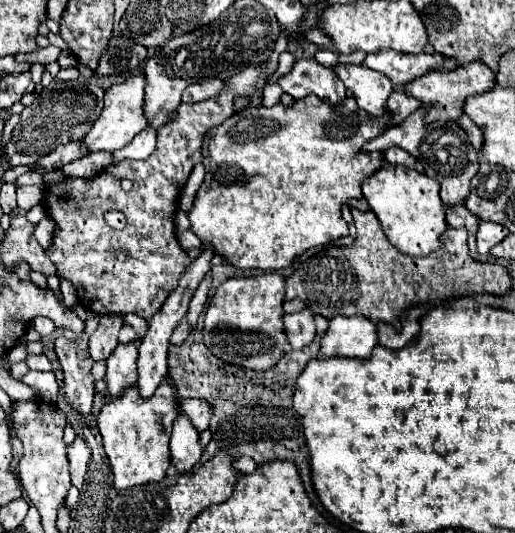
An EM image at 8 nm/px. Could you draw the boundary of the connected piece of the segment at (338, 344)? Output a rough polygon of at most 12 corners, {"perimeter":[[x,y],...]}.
{"perimeter":[[334,316],[322,356],[368,358],[376,326],[364,316]]}

